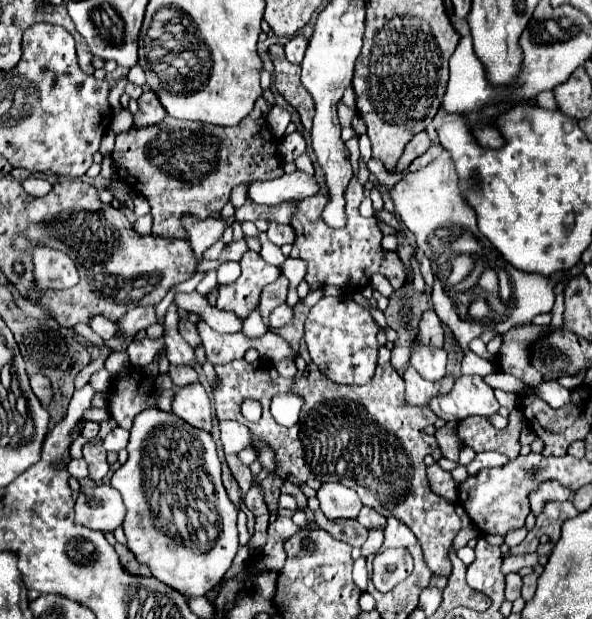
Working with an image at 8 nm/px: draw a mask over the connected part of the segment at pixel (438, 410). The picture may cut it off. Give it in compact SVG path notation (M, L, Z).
M479 375L459 377L447 395L431 399L429 407L445 421L461 421L471 415L491 415L499 409L493 389Z

